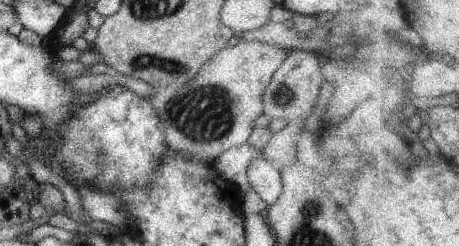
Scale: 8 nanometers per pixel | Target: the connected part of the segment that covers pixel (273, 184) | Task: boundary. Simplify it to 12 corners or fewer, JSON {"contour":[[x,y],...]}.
{"contour":[[261,155],[247,165],[260,199],[272,205],[281,194],[281,173]]}

